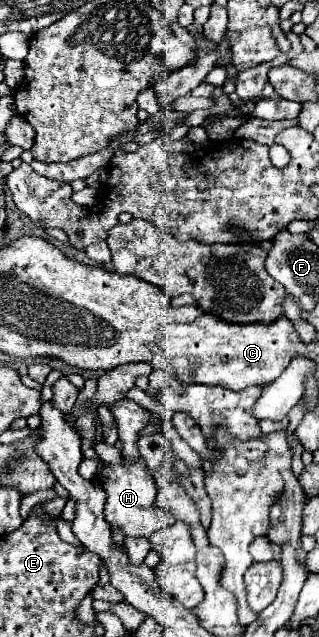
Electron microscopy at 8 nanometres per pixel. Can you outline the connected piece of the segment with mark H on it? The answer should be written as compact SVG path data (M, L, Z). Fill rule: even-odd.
M123 456L118 465L106 464L104 470L100 470L100 484L108 496L106 498L106 522L116 526L124 536L150 538L154 532L176 522L170 514L164 514L164 510L156 510L152 506L154 496L156 496L156 486L142 458L130 462L130 466L126 465Z

